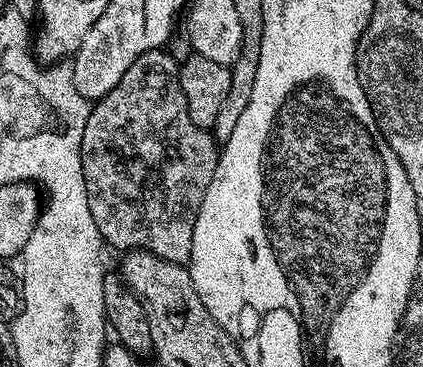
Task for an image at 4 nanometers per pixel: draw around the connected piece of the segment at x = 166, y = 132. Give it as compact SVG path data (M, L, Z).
M156 50L141 54L121 74L121 82L113 86L99 100L94 101L93 107L88 114L88 121L85 122L84 140L81 144L81 182L87 191L89 198L89 210L93 213L93 222L97 222L97 230L104 241L107 240L115 248L122 250L146 250L170 263L190 265L193 254L193 226L197 222L197 214L201 210L201 202L205 198L205 190L209 190L209 182L213 182L213 174L217 170L217 162L221 148L214 135L206 128L193 126L193 118L189 118L189 110L185 106L185 94L181 90L179 81L179 64L165 50Z

